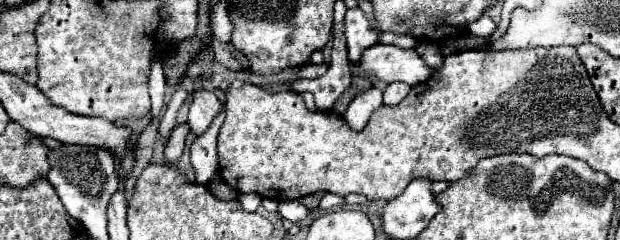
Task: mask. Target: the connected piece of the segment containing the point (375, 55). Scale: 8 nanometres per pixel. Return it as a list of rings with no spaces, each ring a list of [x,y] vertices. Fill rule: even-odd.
[[[375,44],[373,48],[365,50],[363,60],[357,64],[371,70],[379,80],[391,82],[405,82],[409,86],[421,84],[429,80],[433,68],[417,54],[415,48],[403,50],[397,46],[383,46]]]

